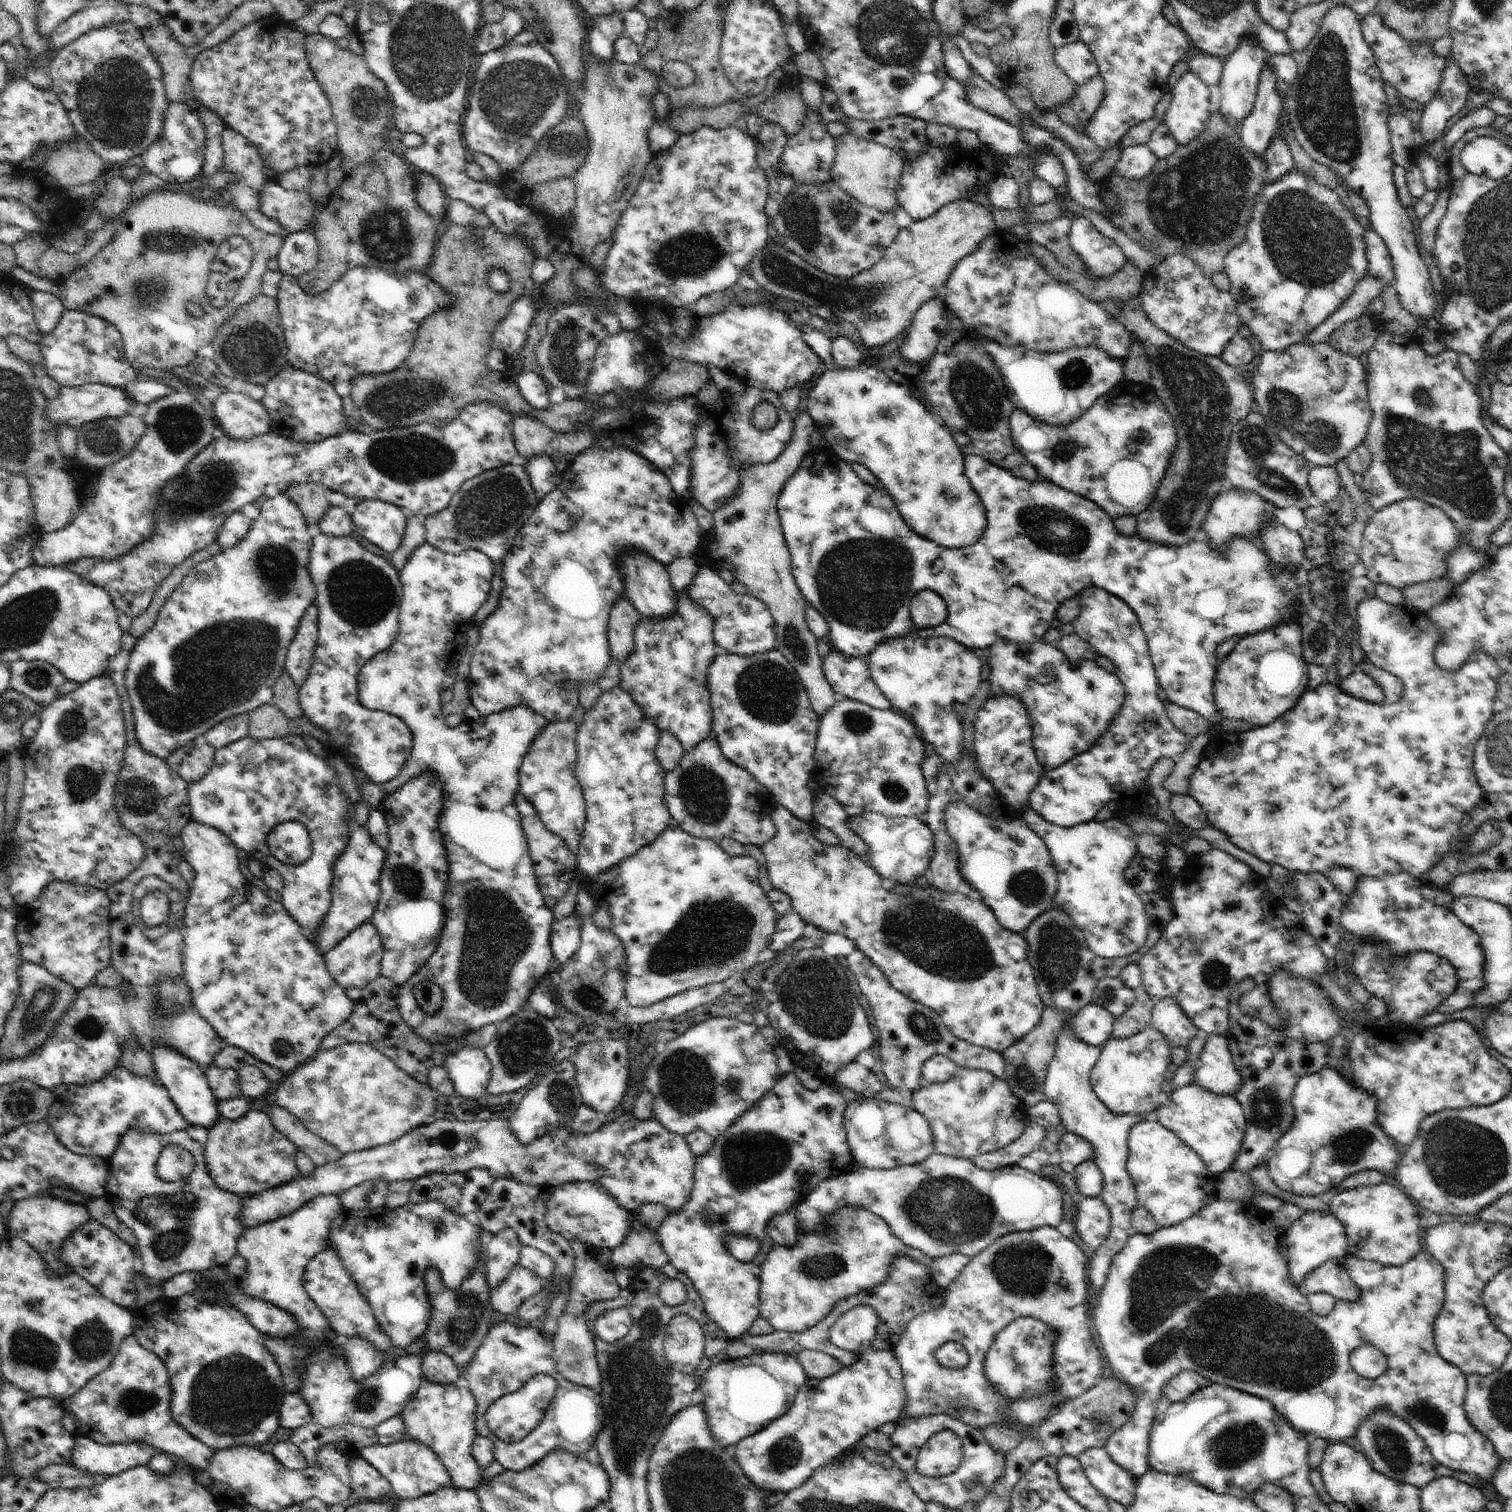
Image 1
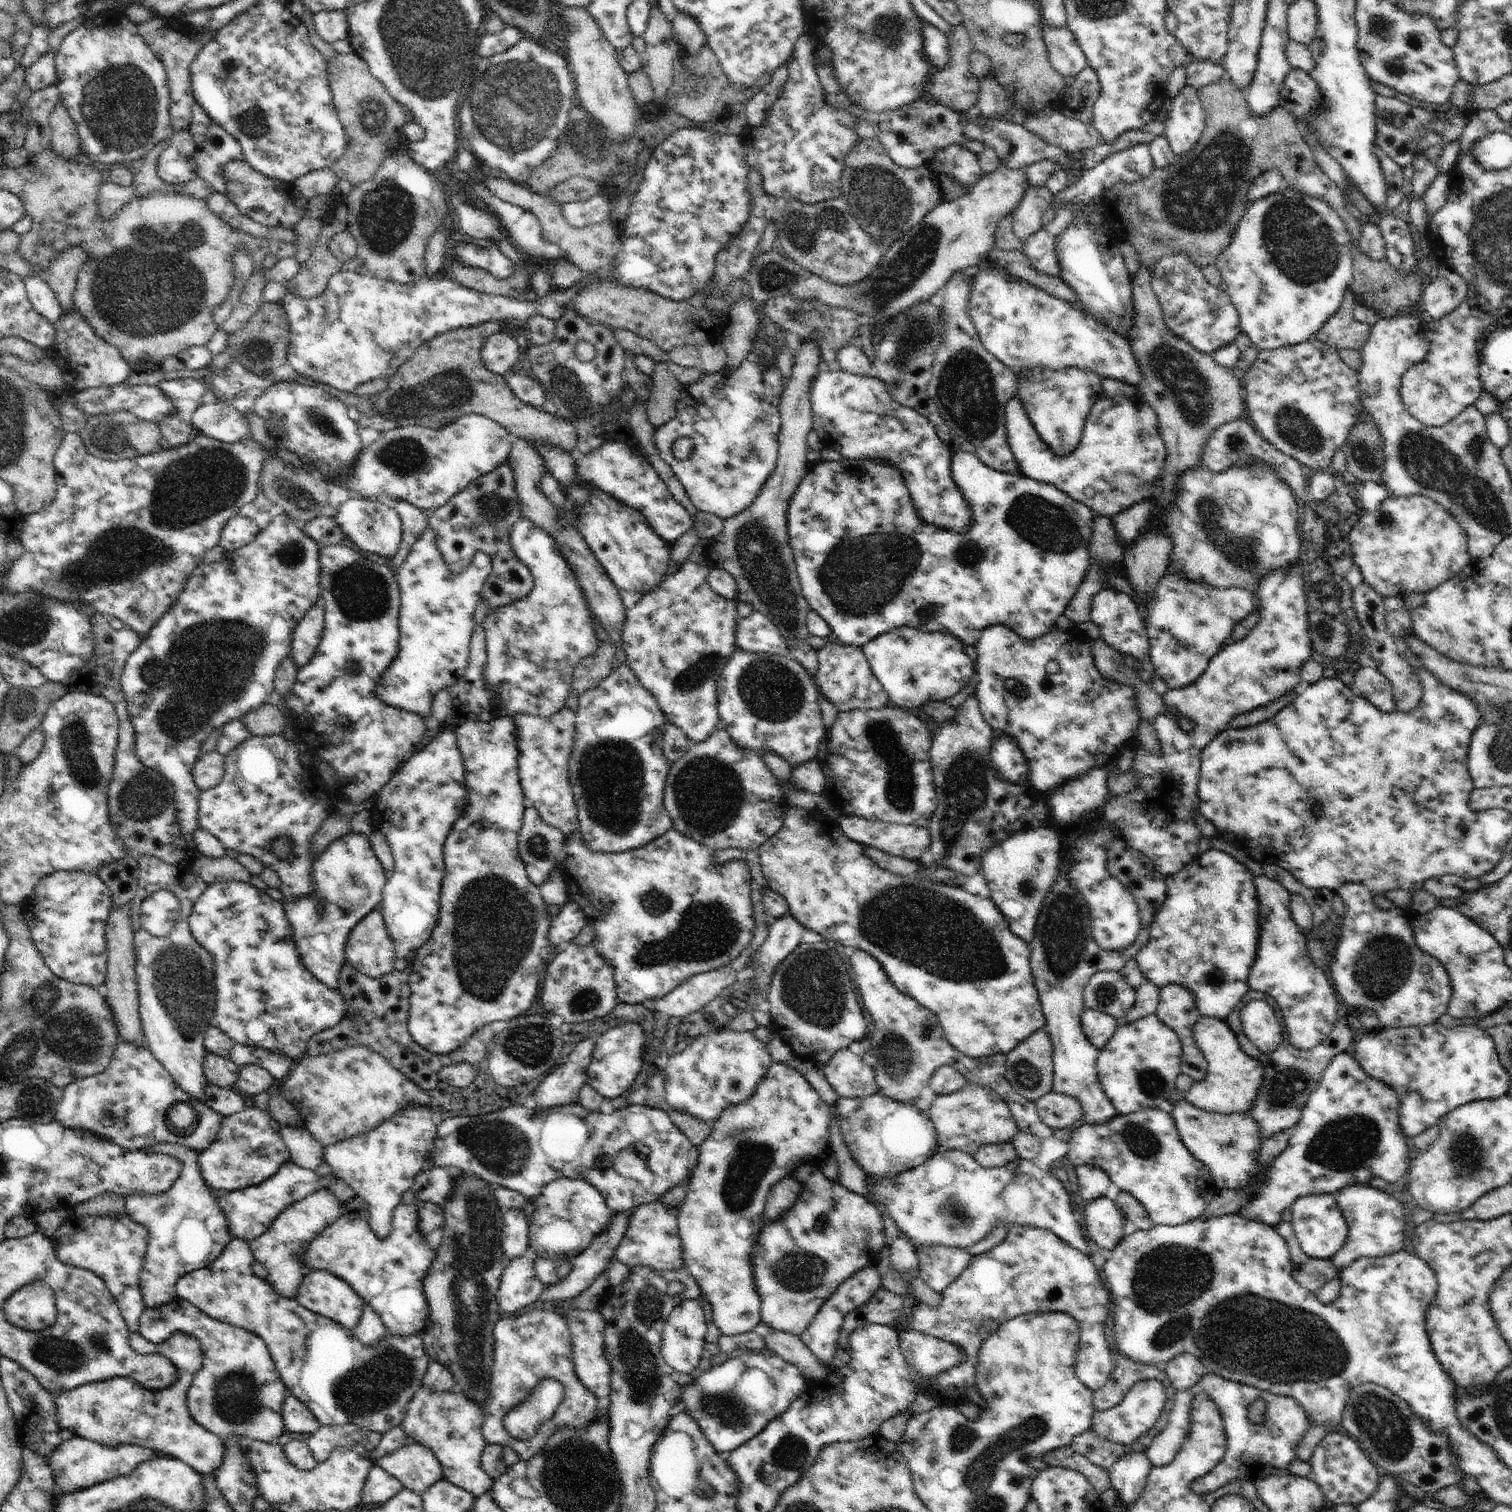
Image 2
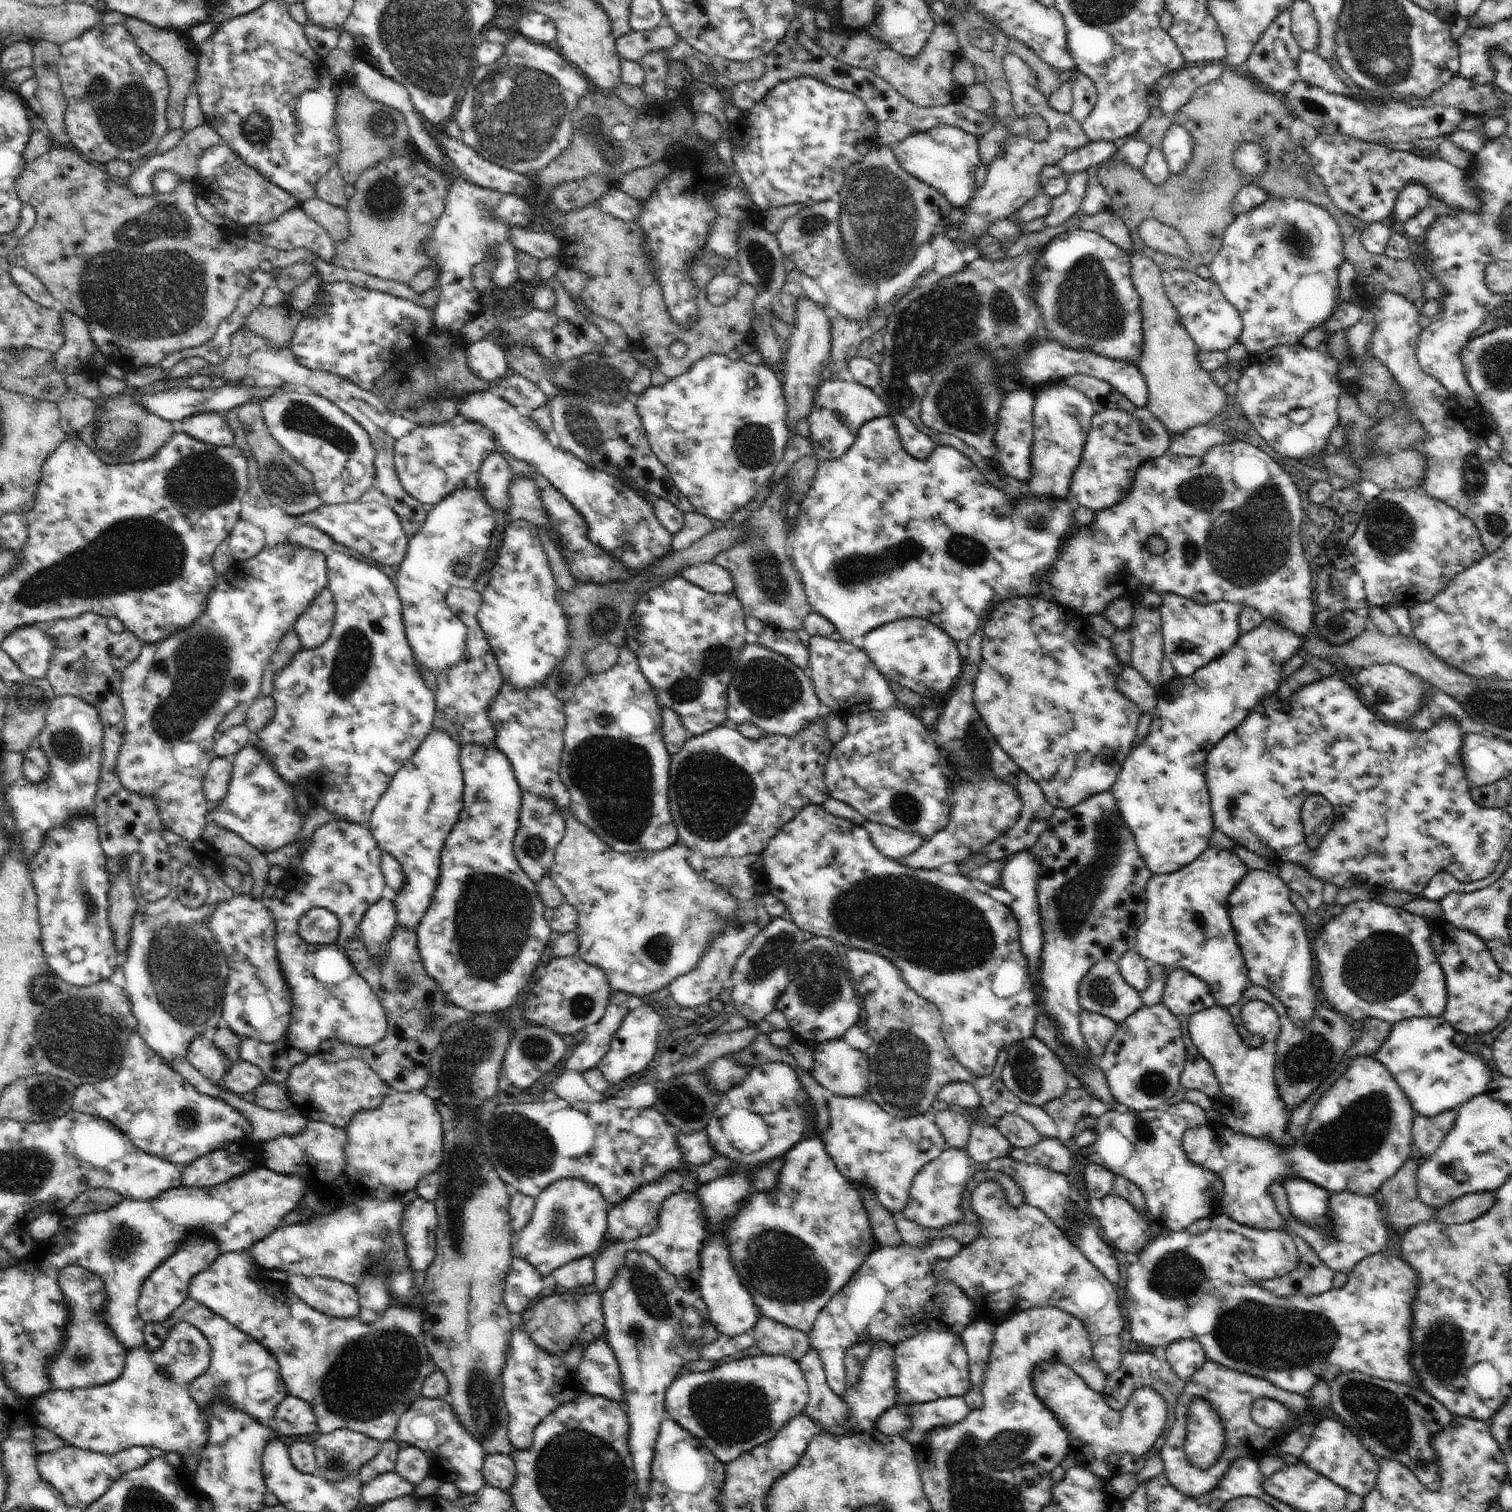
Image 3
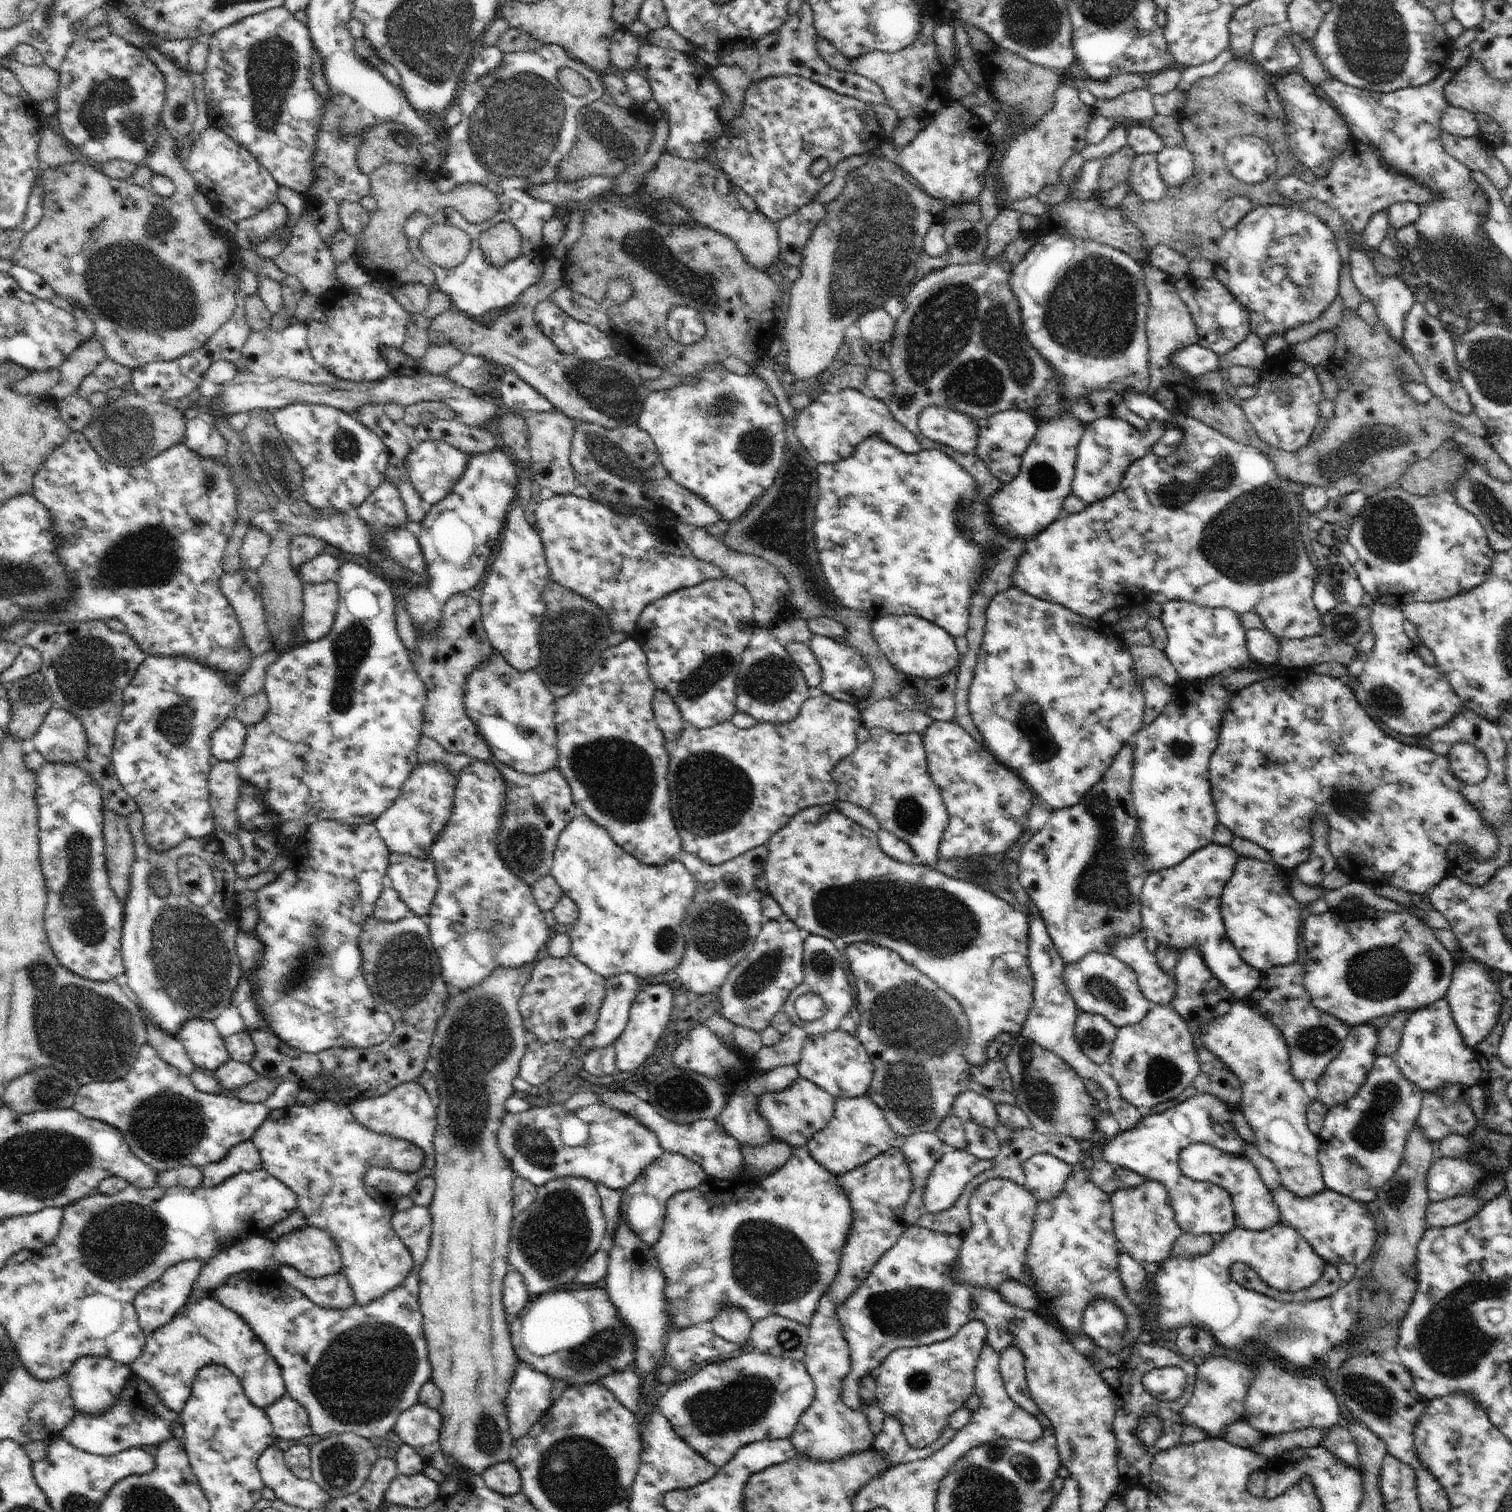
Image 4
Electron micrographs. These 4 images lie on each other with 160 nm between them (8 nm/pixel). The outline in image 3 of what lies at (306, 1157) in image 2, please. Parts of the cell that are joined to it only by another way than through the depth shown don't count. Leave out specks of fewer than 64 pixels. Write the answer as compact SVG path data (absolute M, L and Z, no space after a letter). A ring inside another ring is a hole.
M222 1085L219 1096L250 1119L254 1127L250 1141L259 1145L280 1135L300 1134L307 1123L307 1118L293 1104L281 1111L271 1111L247 1102Z

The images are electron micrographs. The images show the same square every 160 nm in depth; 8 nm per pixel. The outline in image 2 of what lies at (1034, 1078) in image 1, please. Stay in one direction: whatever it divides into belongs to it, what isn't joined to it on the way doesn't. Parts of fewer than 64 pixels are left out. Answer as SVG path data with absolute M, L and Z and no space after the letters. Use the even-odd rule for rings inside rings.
M1045 1026L1031 1034L1026 1040L1017 1044L1008 1054L1005 1064L1006 1080L1010 1086L1025 1099L1035 1103L1045 1094L1052 1091L1053 1087L1053 1042Z

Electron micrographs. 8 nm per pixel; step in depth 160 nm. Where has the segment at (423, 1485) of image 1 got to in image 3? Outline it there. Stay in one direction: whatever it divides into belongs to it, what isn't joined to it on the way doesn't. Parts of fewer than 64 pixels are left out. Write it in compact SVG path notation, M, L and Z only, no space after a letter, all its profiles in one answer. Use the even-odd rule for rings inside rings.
M403 1445L398 1453L394 1472L418 1486L430 1473L430 1465L427 1454L417 1446Z

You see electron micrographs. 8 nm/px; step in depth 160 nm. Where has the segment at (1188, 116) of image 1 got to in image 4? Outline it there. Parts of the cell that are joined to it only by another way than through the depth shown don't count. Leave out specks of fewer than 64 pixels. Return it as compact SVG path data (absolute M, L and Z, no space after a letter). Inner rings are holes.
M1184 146L1164 147L1157 154L1158 172L1167 187L1175 187L1190 180L1194 172L1194 157Z

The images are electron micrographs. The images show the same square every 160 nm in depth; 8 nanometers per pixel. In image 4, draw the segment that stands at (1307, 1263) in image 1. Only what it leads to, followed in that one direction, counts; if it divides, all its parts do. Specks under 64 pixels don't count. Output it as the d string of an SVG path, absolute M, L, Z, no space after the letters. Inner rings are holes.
M1240 999L1233 1002L1227 1015L1205 1024L1200 1034L1205 1047L1220 1057L1220 1060L1223 1060L1223 1063L1228 1065L1228 1068L1233 1070L1240 1079L1243 1090L1239 1100L1239 1104L1243 1107L1240 1116L1246 1118L1248 1124L1254 1129L1257 1138L1255 1146L1261 1154L1275 1164L1281 1176L1281 1184L1293 1195L1299 1197L1312 1196L1326 1189L1321 1164L1317 1159L1319 1142L1317 1136L1310 1132L1307 1125L1307 1108L1311 1099L1306 1095L1302 1083L1292 1072L1289 1044L1284 1033L1246 999Z

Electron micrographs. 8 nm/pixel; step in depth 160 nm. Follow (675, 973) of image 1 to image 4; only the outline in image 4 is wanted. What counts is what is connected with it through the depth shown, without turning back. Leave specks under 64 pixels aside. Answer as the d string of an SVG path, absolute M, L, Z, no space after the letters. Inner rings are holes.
M581 813L560 833L553 852L551 875L558 881L563 894L578 905L579 917L567 933L571 938L570 952L582 964L606 979L620 973L632 973L642 983L677 968L685 953L682 919L695 898L697 887L696 879L680 860L659 867L642 864L620 848L605 828Z

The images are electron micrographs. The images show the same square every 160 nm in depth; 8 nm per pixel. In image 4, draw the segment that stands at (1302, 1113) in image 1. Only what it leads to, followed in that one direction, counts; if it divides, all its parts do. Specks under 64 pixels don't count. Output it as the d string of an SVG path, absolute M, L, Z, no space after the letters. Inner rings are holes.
M1393 1055L1377 1056L1367 1074L1366 1082L1356 1096L1346 1104L1328 1109L1322 1130L1316 1135L1319 1142L1317 1159L1321 1164L1326 1189L1367 1206L1375 1200L1380 1188L1394 1176L1402 1162L1407 1136L1417 1122L1423 1095L1423 1092L1401 1073ZM1192 1143L1179 1156L1180 1170L1195 1181L1208 1181L1225 1188L1232 1197L1236 1224L1244 1230L1263 1231L1280 1224L1280 1211L1271 1192L1262 1183L1258 1170L1246 1156L1236 1156L1222 1152L1213 1146Z

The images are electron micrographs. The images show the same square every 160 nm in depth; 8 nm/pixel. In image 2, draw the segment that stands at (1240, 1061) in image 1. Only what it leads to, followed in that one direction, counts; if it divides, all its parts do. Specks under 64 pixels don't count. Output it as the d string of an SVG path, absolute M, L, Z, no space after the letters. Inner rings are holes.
M1248 989L1246 994L1237 1001L1236 1006L1228 1013L1225 1020L1234 1031L1240 1048L1251 1057L1260 1059L1265 1066L1262 1086L1260 1087L1259 1095L1256 1097L1250 1115L1254 1117L1256 1122L1260 1125L1263 1140L1266 1140L1269 1136L1272 1136L1272 1134L1276 1134L1276 1132L1286 1130L1293 1124L1297 1124L1300 1120L1304 1105L1307 1103L1309 1096L1320 1084L1322 1075L1332 1058L1339 1052L1345 1051L1346 1048L1350 1046L1350 1042L1358 1038L1358 1034L1350 1029L1350 1021L1345 1020L1343 1017L1338 1017L1328 1036L1325 1036L1325 1039L1314 1048L1308 1050L1296 1048L1292 1046L1292 1043L1288 1040L1288 1035L1284 1033L1283 1041L1273 1053L1269 1055L1262 1054L1259 1048L1243 1033L1243 1028L1241 1027L1241 1010L1250 1001L1260 999L1264 999L1268 1002L1272 1001L1267 994Z

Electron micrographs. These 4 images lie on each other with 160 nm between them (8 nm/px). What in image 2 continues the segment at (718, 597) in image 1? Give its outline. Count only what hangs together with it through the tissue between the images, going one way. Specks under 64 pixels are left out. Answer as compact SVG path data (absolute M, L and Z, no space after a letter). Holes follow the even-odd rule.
M752 613L748 618L739 618L736 631L737 648L753 653L788 656L787 640L778 627L762 613Z

